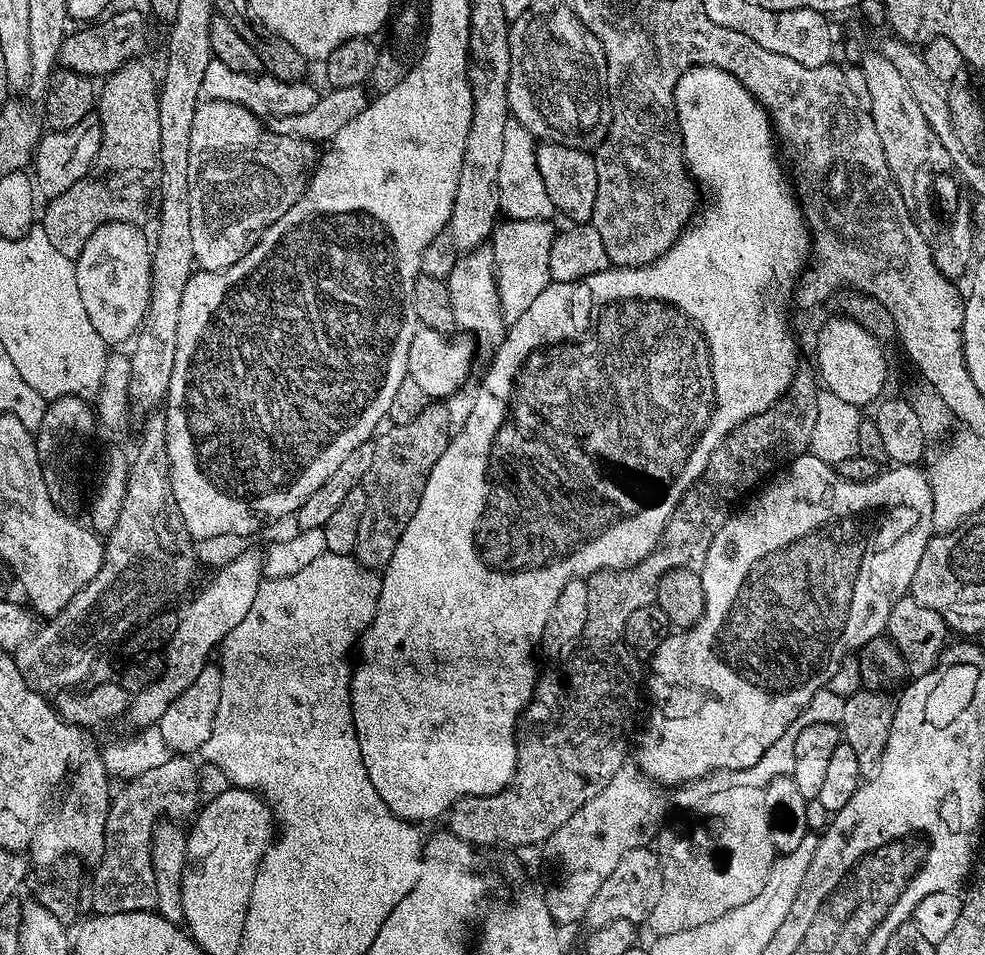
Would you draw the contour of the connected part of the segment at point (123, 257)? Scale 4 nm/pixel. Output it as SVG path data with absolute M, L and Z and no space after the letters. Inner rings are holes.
M114 222L104 224L82 246L82 254L74 261L78 278L78 294L82 294L82 306L86 306L86 314L90 314L90 322L94 322L94 330L109 346L120 344L123 340L131 341L135 337L150 302L152 289L152 248L150 240L143 236L141 229L134 224Z

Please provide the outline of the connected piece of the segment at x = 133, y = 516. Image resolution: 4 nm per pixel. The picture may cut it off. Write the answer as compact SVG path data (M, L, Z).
M152 414L143 421L143 424L144 437L136 448L136 457L133 455L128 465L126 498L122 498L122 514L118 514L118 522L104 540L104 561L98 574L94 574L92 581L82 586L82 590L78 590L74 598L70 598L70 602L60 613L41 623L33 636L14 652L16 665L26 686L30 686L38 693L62 692L60 684L66 684L72 690L72 680L80 682L80 672L89 672L88 664L94 664L92 652L96 652L96 644L100 644L100 640L108 640L108 636L116 636L116 632L121 632L127 637L148 617L161 611L167 605L164 603L171 596L178 595L192 580L192 571L196 568L196 556L191 548L193 545L187 539L176 541L176 536L168 525L168 516L164 513L170 508L166 422L163 415Z

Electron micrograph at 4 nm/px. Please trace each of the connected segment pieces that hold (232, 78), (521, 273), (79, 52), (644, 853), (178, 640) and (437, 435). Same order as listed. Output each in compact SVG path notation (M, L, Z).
M216 59L206 66L206 74L202 78L200 87L204 100L221 100L222 102L234 102L243 108L249 108L252 113L261 118L271 118L282 115L303 114L321 98L321 93L316 91L312 84L304 80L286 82L267 74L242 74L238 70L230 70Z
M505 219L497 223L490 237L493 262L496 270L498 298L503 319L511 322L522 318L522 314L546 290L552 280L550 274L550 246L558 228L551 219L544 221L518 221Z
M128 8L125 12L114 12L89 26L81 27L84 28L82 30L76 32L74 30L67 35L60 44L57 56L59 65L84 76L106 78L126 62L141 59L145 55L143 52L148 48L149 17L147 15L144 17L136 8Z
M651 847L631 850L611 871L606 882L599 887L598 894L591 899L584 916L587 927L594 929L615 920L629 920L637 926L643 925L654 906L658 906L657 897L660 895L661 887L662 866L659 855Z
M258 547L248 548L240 552L229 564L224 564L216 572L216 577L193 598L185 612L179 613L180 621L178 630L174 630L174 638L168 643L162 655L164 669L154 682L146 690L135 693L130 708L134 713L140 712L140 724L144 726L155 725L166 714L166 706L186 690L186 686L194 683L194 678L202 674L202 670L209 667L214 653L223 645L226 634L246 618L250 612L250 606L254 604L254 594L258 594L258 586L264 571L264 554Z
M430 402L422 414L414 418L414 422L406 422L406 426L375 437L374 458L362 483L366 490L366 514L362 514L362 523L358 525L354 553L354 559L364 567L383 569L394 554L394 546L398 546L402 538L402 530L406 530L410 518L414 518L414 510L418 510L418 502L422 502L422 490L426 490L430 470L434 462L442 458L450 439L447 412L443 403Z

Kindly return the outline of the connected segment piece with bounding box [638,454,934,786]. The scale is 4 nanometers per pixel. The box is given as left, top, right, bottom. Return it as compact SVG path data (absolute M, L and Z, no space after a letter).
M811 454L799 456L779 474L773 475L743 505L745 508L729 516L722 530L714 534L714 542L710 542L710 554L703 568L699 569L702 590L706 590L706 606L702 618L692 628L673 631L650 657L652 677L649 680L647 677L646 688L652 691L652 713L648 716L648 729L640 740L638 756L640 769L646 776L665 786L677 786L709 776L712 772L742 770L754 766L754 762L758 762L758 758L762 758L762 754L766 754L774 742L789 735L788 727L799 721L810 698L814 698L820 688L828 687L840 663L887 629L890 610L894 610L902 597L909 595L914 570L918 570L918 561L934 535L934 498L929 473L914 464L901 464L889 469L889 472L888 469L881 471L870 482L859 484L839 476L835 467L822 458Z

